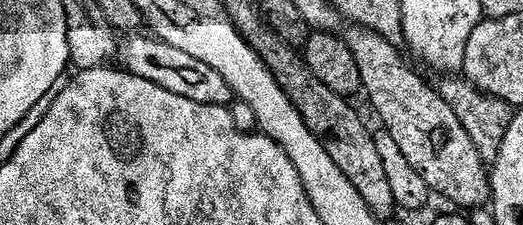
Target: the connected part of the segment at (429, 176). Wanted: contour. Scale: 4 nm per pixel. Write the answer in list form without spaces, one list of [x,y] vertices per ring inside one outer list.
[[[355,24],[343,31],[344,42],[358,60],[361,87],[370,98],[383,126],[412,168],[422,176],[431,193],[452,200],[459,209],[485,207],[491,201],[492,187],[486,163],[462,127],[454,110],[442,100],[439,91],[414,72],[400,54],[400,48],[380,33]]]

